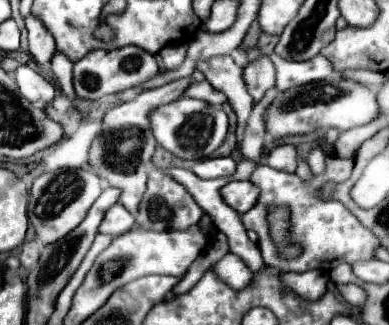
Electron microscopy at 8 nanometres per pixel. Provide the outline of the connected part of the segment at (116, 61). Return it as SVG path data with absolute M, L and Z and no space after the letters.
M125 46L117 50L91 50L87 56L75 62L73 68L73 86L79 98L85 100L99 100L103 96L121 94L129 88L145 84L159 72L155 58L137 46Z

